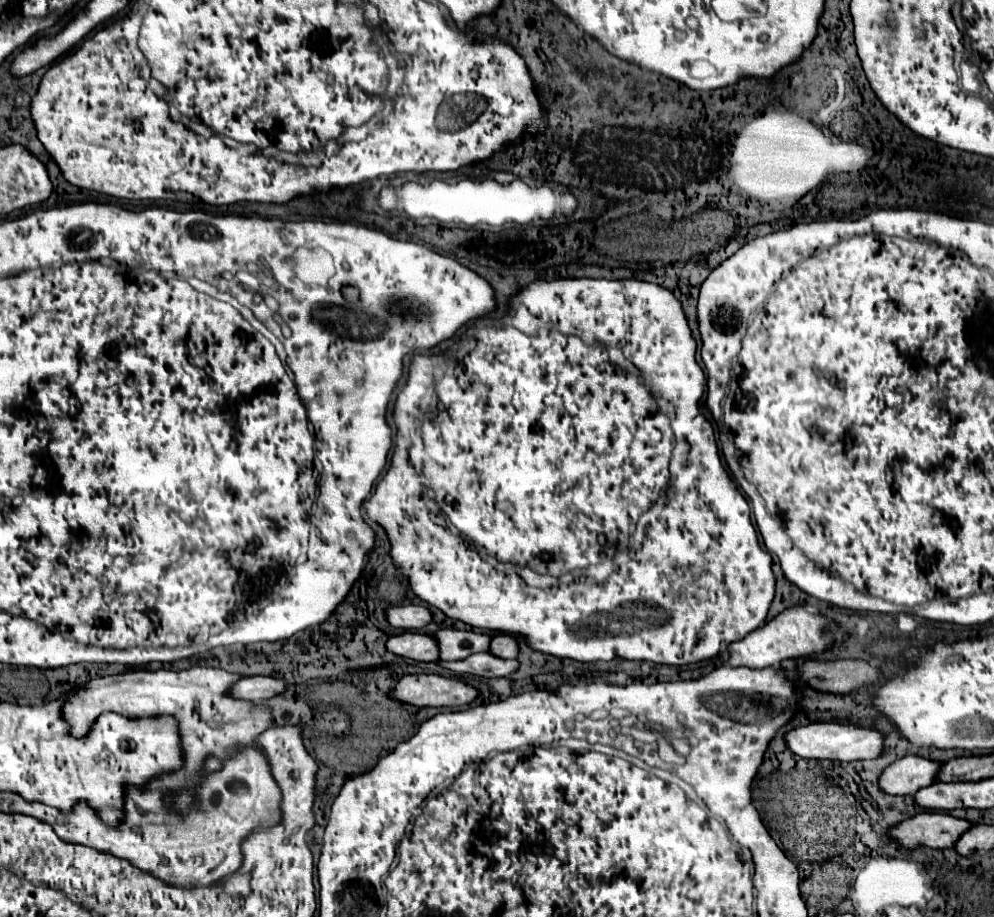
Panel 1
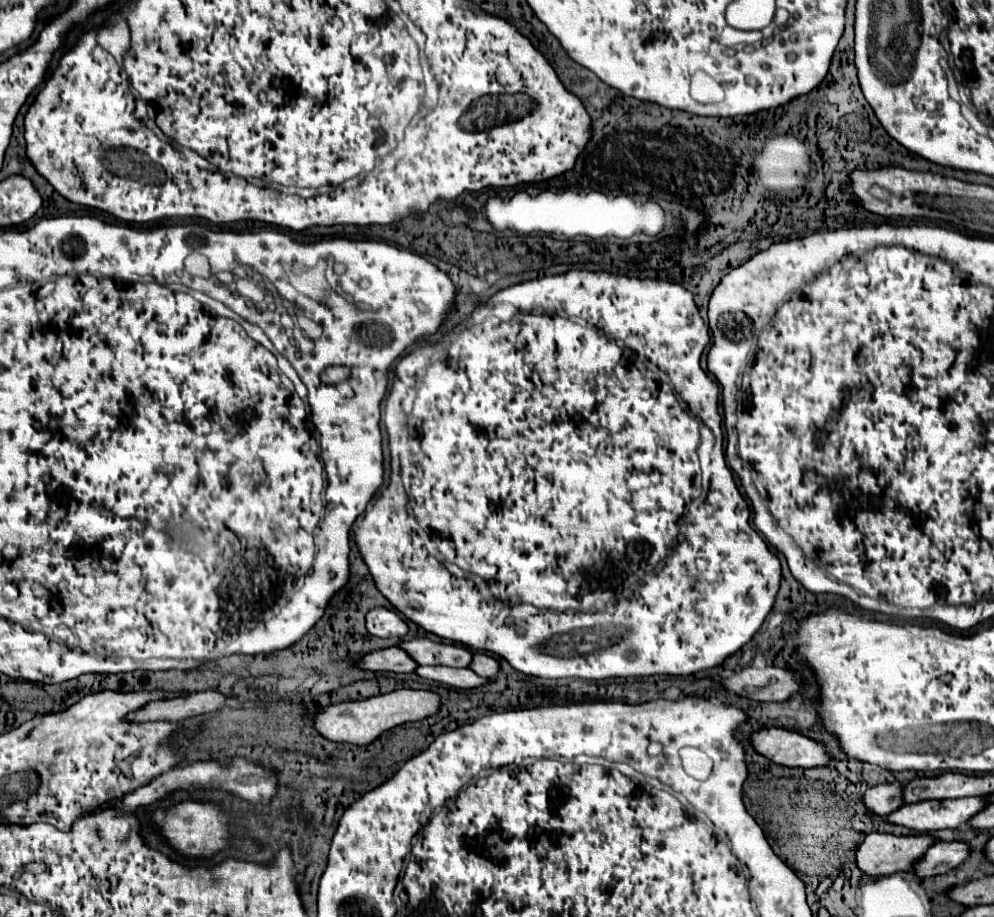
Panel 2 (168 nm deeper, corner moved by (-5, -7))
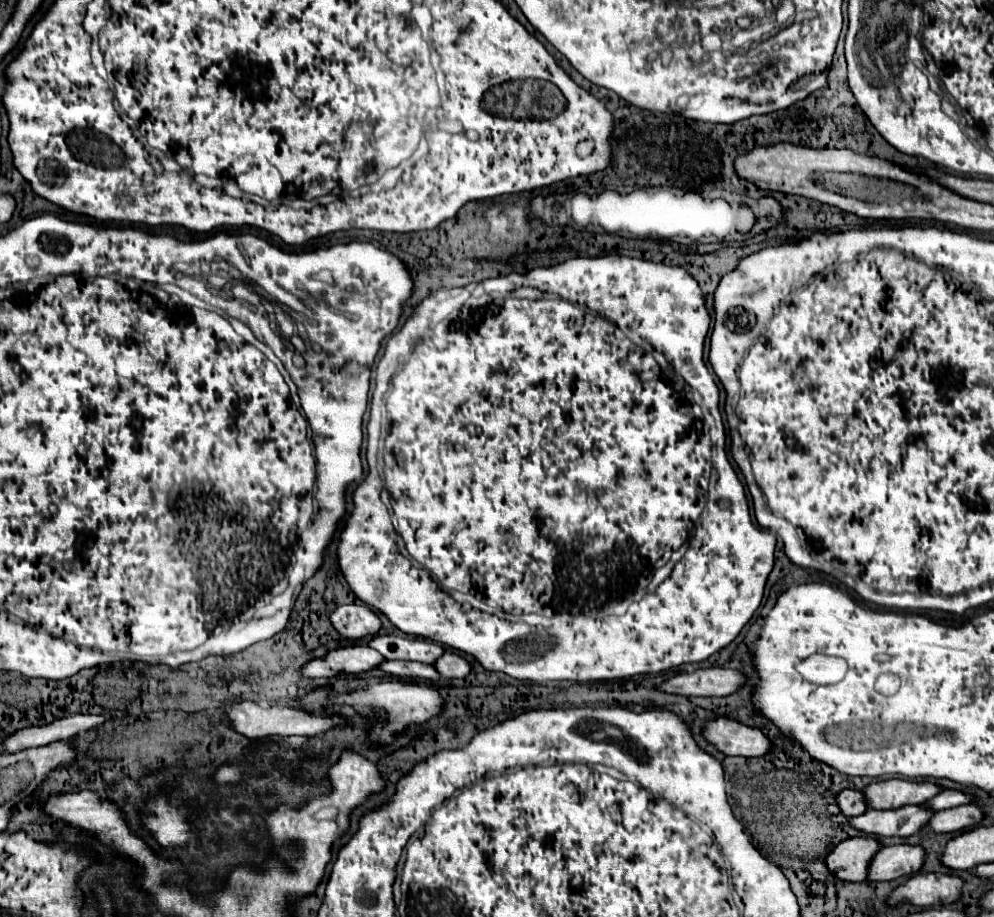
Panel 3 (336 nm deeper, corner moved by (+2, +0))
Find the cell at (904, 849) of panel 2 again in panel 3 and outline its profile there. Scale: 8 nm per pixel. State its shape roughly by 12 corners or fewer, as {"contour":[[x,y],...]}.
{"contour":[[856,836],[832,848],[826,868],[844,882],[864,882],[878,842]]}

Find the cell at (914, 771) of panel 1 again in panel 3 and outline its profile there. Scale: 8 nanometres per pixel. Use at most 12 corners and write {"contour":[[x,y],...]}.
{"contour":[[842,790],[836,796],[848,818],[864,814],[860,790]]}

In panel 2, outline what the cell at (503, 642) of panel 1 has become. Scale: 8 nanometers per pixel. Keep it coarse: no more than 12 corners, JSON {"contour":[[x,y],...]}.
{"contour":[[475,653],[471,669],[483,677],[499,673],[499,661],[487,653]]}

